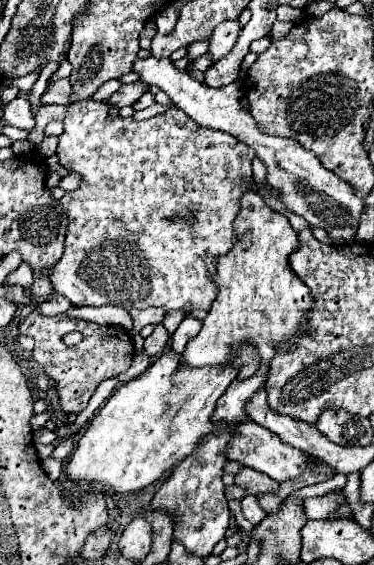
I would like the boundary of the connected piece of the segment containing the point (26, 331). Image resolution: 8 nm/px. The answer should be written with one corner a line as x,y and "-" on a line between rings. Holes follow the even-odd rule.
30,312
18,326
20,334
32,336
36,346
32,350
34,360
44,368
44,372
54,380
58,390
60,406
66,414
80,414
98,384
106,378
116,378
120,372
128,370
134,358
134,340
122,326
98,326
86,320
74,320
64,314
46,318
38,312
-
78,330
84,334
84,340
76,346
66,346
62,336

